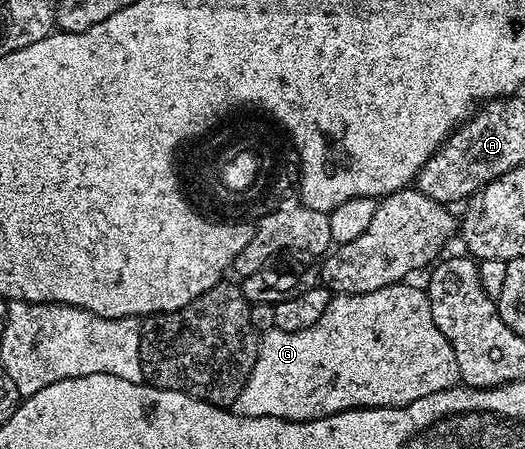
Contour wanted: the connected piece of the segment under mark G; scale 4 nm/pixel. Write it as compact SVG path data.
M398 283L388 285L379 291L370 293L339 293L330 296L327 303L327 311L319 318L319 323L307 327L307 331L279 331L271 329L260 334L257 343L257 358L255 367L251 367L251 375L239 391L239 395L233 400L231 409L238 417L278 417L288 421L314 421L320 417L326 417L332 413L342 413L348 409L394 409L403 407L407 403L415 403L415 399L423 399L423 395L435 395L435 391L447 391L454 389L461 381L459 375L459 363L455 363L455 351L451 351L451 343L435 327L431 319L431 303L429 294L424 288L416 289L410 283Z

